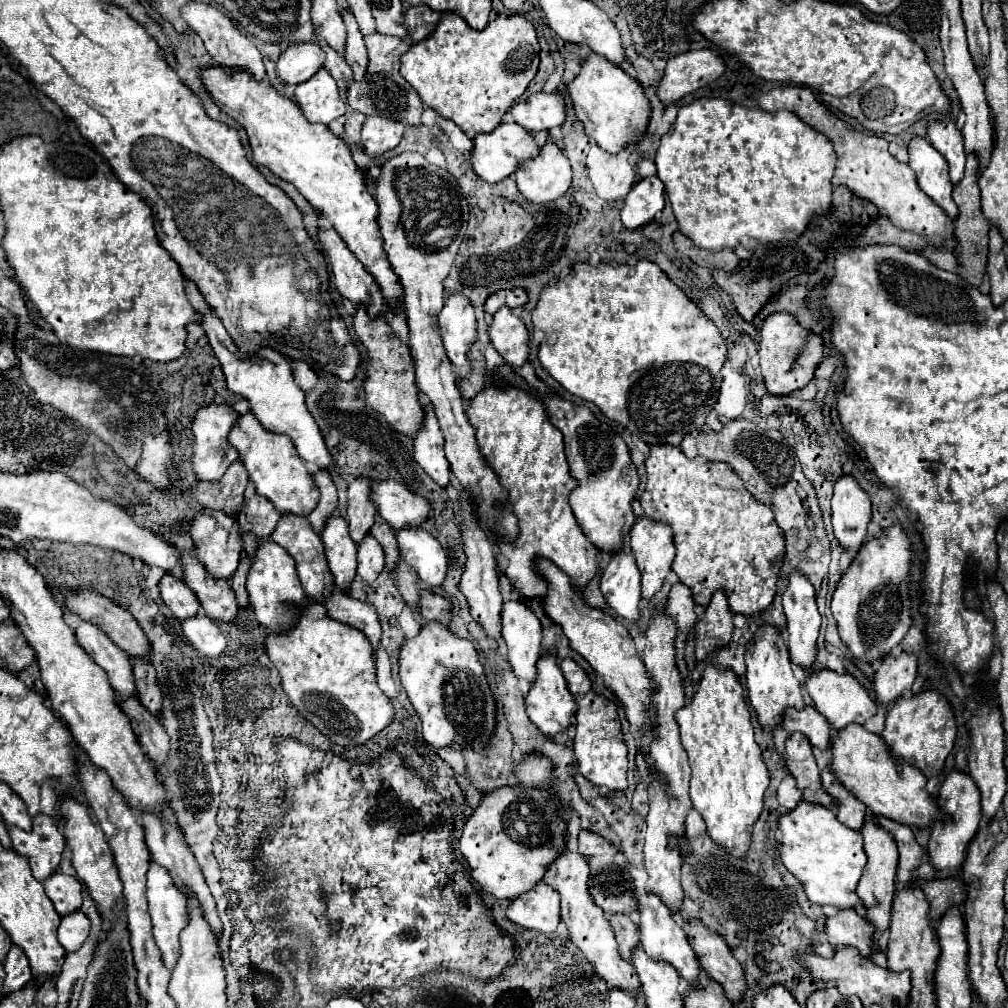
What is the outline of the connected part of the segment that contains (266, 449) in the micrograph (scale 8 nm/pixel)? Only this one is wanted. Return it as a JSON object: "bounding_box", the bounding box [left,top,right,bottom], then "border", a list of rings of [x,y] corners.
{"bounding_box":[228,415,320,515],"border":[[[242,415],[238,425],[232,429],[228,437],[230,445],[238,449],[240,459],[246,463],[250,473],[250,481],[256,485],[256,491],[270,499],[270,503],[280,513],[294,513],[294,515],[308,515],[314,511],[320,499],[320,491],[306,469],[304,461],[298,457],[294,443],[286,435],[270,433],[262,427],[262,423],[254,415]]]}

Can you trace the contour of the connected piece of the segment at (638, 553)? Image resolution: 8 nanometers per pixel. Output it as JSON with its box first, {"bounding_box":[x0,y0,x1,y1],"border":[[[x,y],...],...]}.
{"bounding_box":[630,517,674,599],"border":[[[640,517],[630,531],[630,545],[642,573],[642,597],[652,599],[662,587],[674,559],[672,529],[664,521]]]}

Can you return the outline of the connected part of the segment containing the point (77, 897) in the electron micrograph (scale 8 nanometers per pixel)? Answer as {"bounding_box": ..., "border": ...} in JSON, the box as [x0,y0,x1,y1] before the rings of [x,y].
{"bounding_box":[44,873,82,915],"border":[[[54,873],[44,881],[48,899],[54,903],[58,915],[70,915],[82,905],[82,883],[76,877]]]}

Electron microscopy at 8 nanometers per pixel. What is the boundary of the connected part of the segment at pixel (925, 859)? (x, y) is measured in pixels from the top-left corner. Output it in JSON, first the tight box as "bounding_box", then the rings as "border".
{"bounding_box":[876,817,938,885],"border":[[[876,817],[876,821],[886,831],[890,831],[898,843],[898,851],[900,851],[900,863],[898,863],[898,875],[896,875],[898,885],[906,885],[912,879],[934,879],[936,877],[938,871],[930,867],[928,851],[916,843],[914,831],[910,827],[890,821],[886,817]]]}

